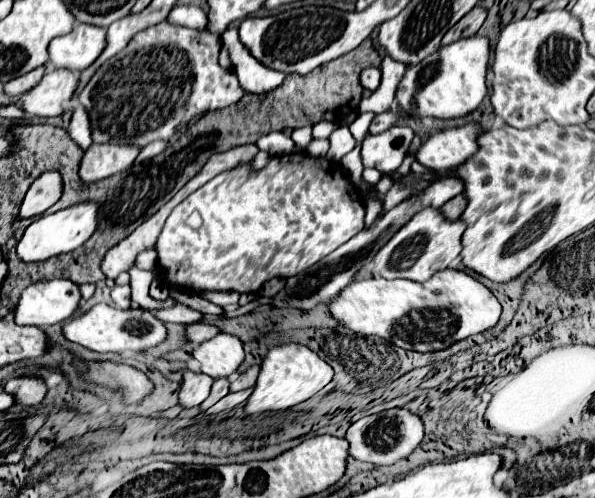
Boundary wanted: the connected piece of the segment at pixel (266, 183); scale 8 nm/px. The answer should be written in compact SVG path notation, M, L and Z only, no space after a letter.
M288 153L270 157L268 165L258 171L252 169L250 163L240 163L196 189L188 199L174 207L156 239L154 251L156 263L164 271L162 277L172 287L192 293L258 293L262 285L276 275L294 277L306 271L362 229L364 203L344 175L340 163L308 153Z

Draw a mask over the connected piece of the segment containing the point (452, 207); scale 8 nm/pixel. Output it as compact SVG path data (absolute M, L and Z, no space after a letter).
M464 195L452 197L450 201L446 201L446 203L442 205L442 213L444 213L450 221L458 221L460 215L464 213L464 209L466 209L466 203L468 203L468 199L466 199Z

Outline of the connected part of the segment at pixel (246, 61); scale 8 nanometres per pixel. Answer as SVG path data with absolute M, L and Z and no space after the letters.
M228 27L222 33L222 43L230 53L230 61L236 69L238 81L246 91L254 91L254 93L264 93L270 91L272 87L276 89L286 75L282 75L280 71L272 71L260 65L260 61L244 49L244 45L238 39L238 29L236 27Z

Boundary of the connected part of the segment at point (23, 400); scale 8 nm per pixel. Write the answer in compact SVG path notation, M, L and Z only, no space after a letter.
M18 377L18 379L10 379L4 385L4 391L14 397L16 405L36 407L46 395L46 383L34 377Z

